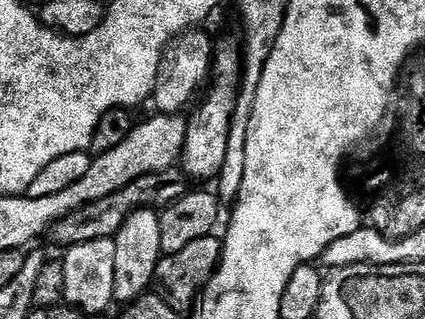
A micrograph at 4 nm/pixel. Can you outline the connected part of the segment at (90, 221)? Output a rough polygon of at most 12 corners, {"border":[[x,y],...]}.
{"border":[[179,168],[138,176],[54,227],[61,248],[115,238],[134,212],[190,189]]}

